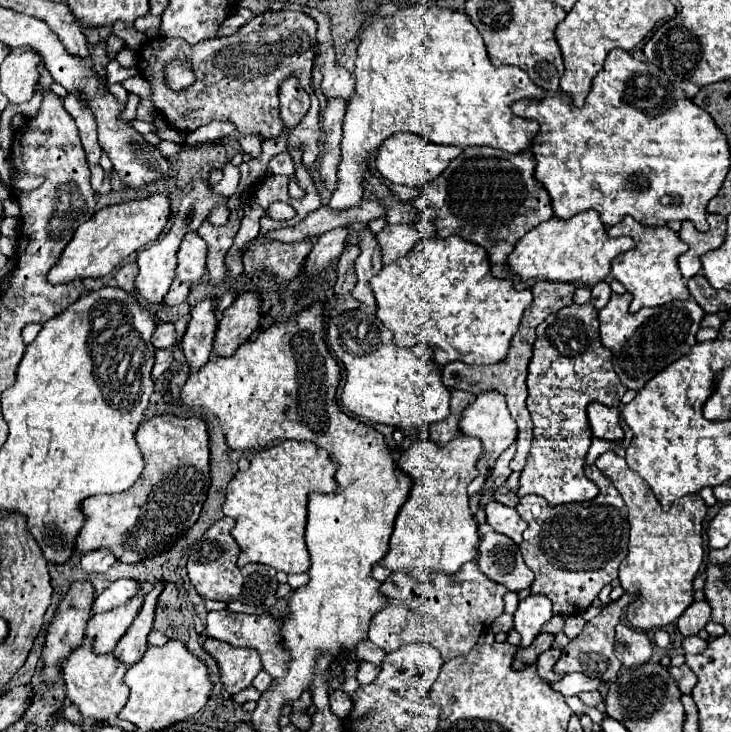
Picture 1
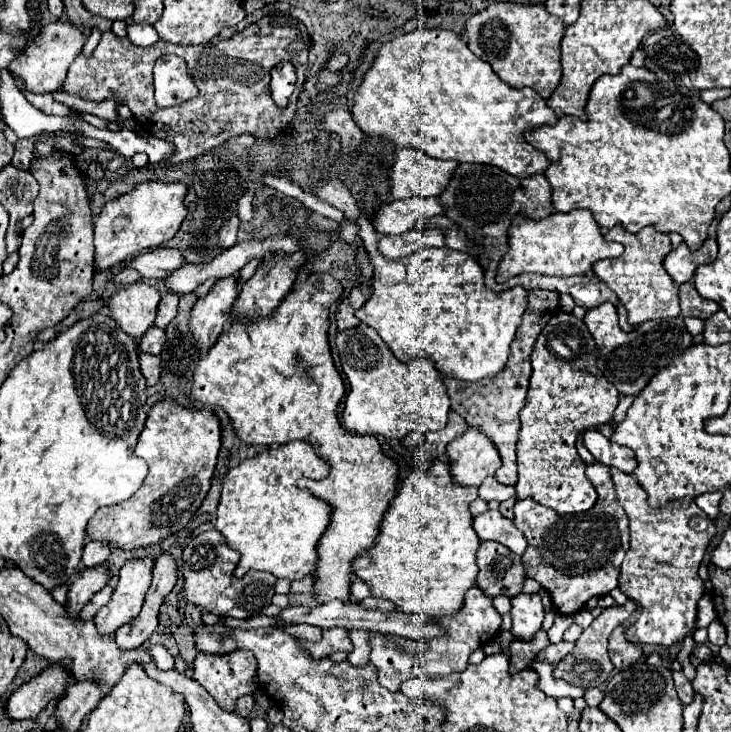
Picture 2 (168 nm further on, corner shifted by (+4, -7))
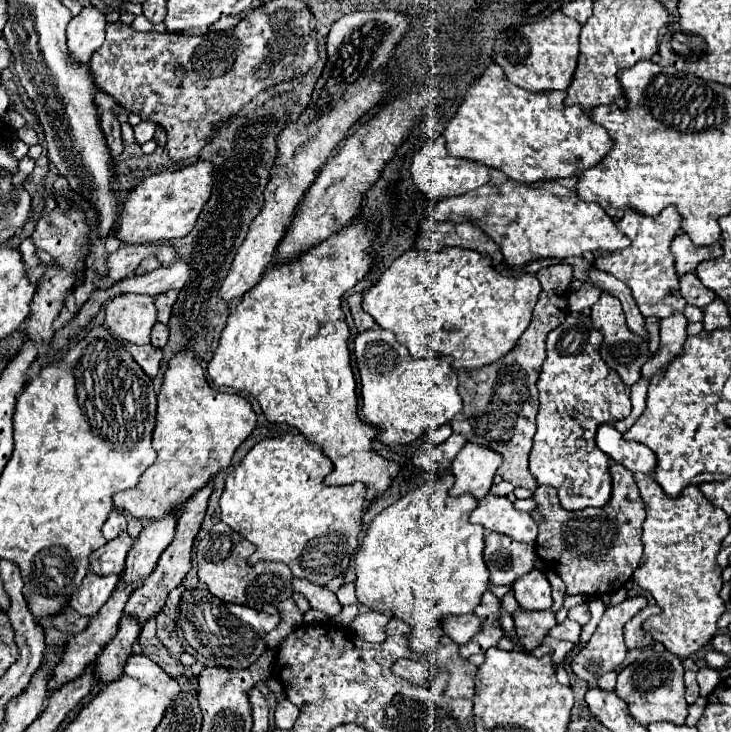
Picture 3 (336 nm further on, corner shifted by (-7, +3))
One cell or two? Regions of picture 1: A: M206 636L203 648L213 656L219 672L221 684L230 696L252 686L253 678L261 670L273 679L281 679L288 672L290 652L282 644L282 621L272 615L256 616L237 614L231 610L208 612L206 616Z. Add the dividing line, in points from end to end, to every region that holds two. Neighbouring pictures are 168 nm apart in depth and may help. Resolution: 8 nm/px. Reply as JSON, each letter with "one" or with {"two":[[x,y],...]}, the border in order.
{"A":{"two":[[208,638],[213,637],[232,645],[253,648],[258,653],[262,669]]}}

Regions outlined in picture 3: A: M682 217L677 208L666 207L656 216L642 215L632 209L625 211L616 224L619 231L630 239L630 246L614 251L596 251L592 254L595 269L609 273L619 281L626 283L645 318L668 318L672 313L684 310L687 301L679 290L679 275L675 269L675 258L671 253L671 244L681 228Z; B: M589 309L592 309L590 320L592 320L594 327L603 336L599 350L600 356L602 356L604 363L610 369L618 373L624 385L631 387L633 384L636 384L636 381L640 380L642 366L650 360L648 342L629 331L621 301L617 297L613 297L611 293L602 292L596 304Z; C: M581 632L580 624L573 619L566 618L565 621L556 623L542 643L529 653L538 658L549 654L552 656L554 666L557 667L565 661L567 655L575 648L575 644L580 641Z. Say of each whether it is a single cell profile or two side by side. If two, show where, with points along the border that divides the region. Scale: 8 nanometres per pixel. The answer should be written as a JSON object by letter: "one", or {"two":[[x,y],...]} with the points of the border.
{"A":"one","B":"one","C":{"two":[[548,636],[562,639],[575,643]]}}

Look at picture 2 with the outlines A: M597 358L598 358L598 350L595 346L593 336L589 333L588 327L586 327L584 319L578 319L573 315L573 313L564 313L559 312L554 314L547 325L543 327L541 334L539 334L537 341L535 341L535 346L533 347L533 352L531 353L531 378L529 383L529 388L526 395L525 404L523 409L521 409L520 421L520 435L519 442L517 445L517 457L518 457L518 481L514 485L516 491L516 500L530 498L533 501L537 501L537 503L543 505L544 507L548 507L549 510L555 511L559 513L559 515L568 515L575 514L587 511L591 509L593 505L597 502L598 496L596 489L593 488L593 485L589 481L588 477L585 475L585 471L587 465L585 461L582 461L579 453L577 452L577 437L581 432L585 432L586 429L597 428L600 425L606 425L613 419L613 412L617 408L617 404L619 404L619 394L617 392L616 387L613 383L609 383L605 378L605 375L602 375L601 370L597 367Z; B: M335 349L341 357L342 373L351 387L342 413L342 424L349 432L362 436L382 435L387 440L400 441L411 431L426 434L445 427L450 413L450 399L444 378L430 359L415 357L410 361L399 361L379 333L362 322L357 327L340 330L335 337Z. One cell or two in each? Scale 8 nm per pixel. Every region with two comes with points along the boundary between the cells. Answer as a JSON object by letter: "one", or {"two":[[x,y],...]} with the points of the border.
{"A":"one","B":"one"}

